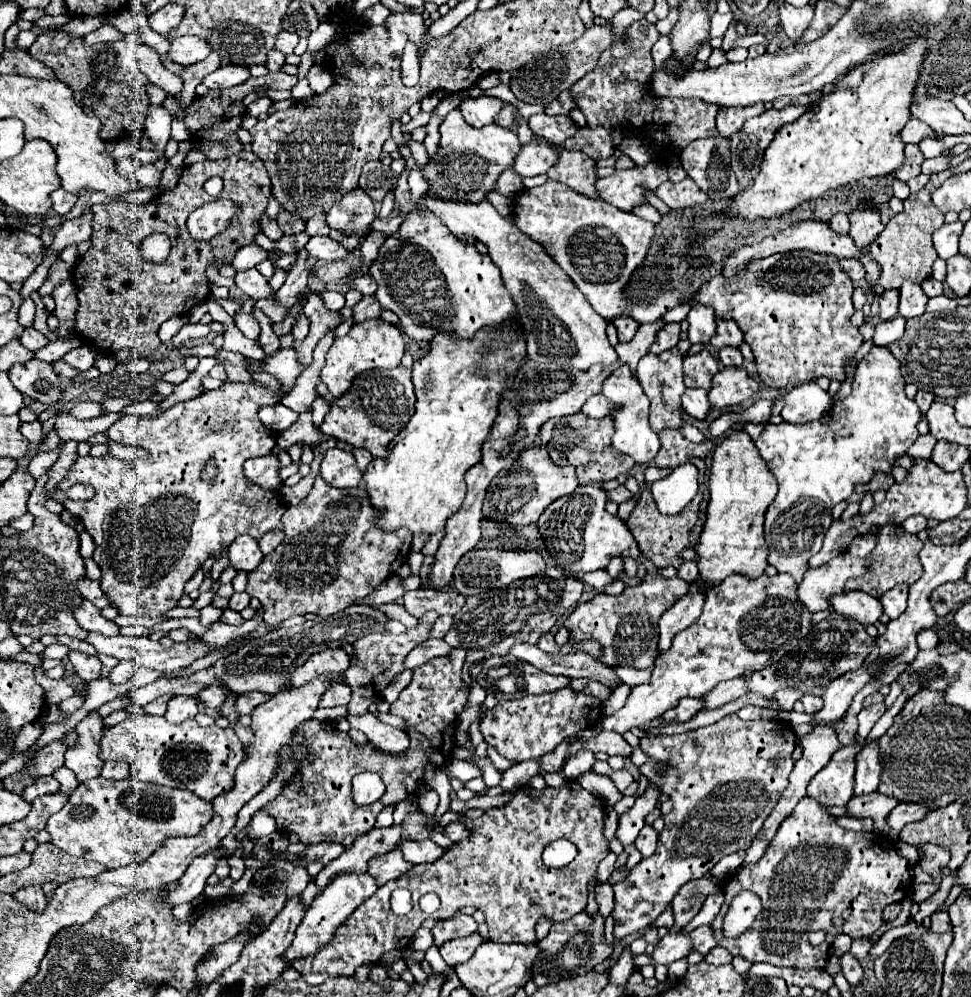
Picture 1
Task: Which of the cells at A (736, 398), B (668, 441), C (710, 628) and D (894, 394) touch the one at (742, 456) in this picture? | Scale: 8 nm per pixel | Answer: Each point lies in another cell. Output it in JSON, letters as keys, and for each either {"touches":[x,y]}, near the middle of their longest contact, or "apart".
{"A":"apart","B":{"touches":[714,448]},"C":{"touches":[738,573]},"D":{"touches":[771,502]}}

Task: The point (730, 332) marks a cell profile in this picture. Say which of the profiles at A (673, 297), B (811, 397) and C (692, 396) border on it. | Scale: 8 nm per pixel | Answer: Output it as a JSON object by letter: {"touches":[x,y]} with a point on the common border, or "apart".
{"A":"apart","B":"apart","C":"apart"}

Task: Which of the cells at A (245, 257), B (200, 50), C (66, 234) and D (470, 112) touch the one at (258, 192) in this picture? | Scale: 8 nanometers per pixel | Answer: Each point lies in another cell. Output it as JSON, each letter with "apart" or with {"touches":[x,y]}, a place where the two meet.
{"A":{"touches":[238,250]},"B":"apart","C":{"touches":[92,222]},"D":"apart"}

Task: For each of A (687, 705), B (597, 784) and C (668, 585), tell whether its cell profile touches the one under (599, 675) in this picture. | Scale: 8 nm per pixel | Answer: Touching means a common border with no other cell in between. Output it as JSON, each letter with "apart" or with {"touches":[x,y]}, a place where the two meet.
{"A":"apart","B":"apart","C":{"touches":[605,664]}}

